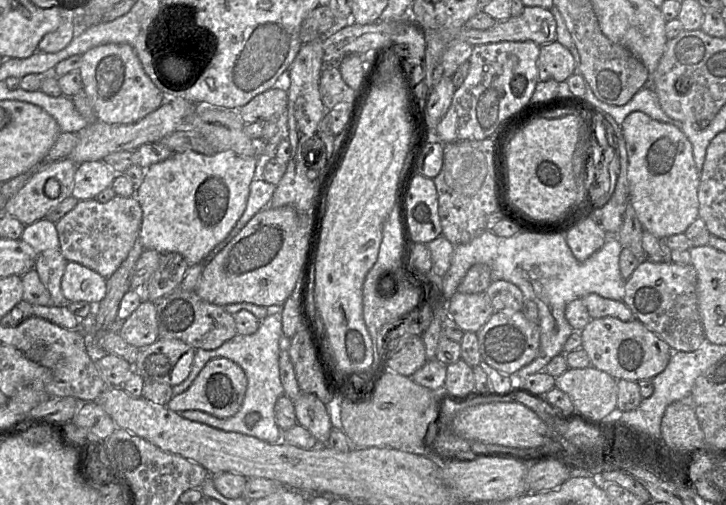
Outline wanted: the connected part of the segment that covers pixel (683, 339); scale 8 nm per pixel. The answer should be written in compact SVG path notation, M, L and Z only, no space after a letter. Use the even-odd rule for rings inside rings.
M643 260L625 283L623 302L630 308L634 318L666 342L672 351L692 352L706 340L698 309L697 272L692 264L674 262L655 263Z

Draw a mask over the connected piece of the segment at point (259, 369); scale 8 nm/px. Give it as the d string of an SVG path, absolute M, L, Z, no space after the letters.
M251 303L227 304L223 308L232 315L240 310L249 311L260 320L258 330L250 335L237 333L214 350L196 349L189 375L180 384L172 387L172 394L174 396L184 392L210 359L224 357L238 364L246 375L247 388L243 402L235 415L225 419L217 418L199 410L184 410L178 413L188 420L203 423L226 432L238 432L268 443L280 443L283 431L277 426L274 416L275 403L280 396L284 395L279 372L280 341L283 336L280 311L279 309L269 309Z

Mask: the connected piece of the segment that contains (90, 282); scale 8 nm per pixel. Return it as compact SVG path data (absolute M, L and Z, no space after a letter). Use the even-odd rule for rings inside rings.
M68 261L61 290L68 302L86 301L97 305L106 295L106 279L77 262Z

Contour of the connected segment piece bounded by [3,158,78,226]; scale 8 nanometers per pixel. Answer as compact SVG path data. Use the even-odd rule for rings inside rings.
M69 158L44 163L38 166L29 181L15 196L7 200L3 212L15 217L25 226L44 219L53 208L72 195L74 175L77 166L78 165Z

